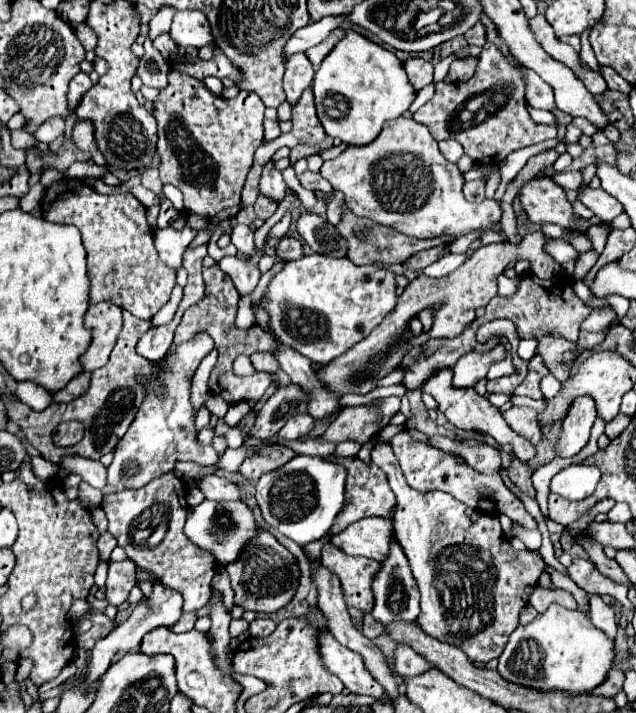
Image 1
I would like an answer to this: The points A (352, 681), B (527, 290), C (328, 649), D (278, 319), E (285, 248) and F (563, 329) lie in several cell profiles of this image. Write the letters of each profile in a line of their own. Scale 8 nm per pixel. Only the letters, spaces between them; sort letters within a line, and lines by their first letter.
A C
B F
D
E

